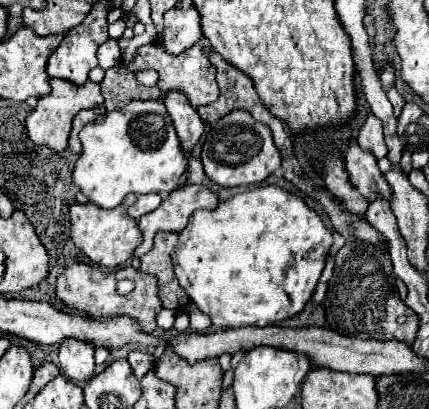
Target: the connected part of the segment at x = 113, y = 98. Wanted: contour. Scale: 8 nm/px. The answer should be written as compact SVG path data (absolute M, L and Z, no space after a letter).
M118 64L106 70L106 76L102 80L102 96L104 96L104 104L94 108L94 110L82 110L76 118L74 118L74 126L70 132L70 150L74 154L82 152L80 140L78 140L78 132L88 124L98 120L100 116L112 112L112 110L120 110L122 106L126 106L130 100L156 100L160 90L156 86L148 88L142 86L134 72L126 70L126 66Z

